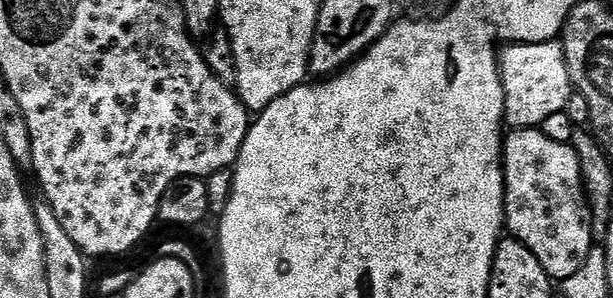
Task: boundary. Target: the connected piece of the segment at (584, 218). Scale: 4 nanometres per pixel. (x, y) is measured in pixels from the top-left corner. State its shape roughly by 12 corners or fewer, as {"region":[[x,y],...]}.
{"region":[[538,128],[504,138],[505,229],[551,280],[595,241],[580,160]]}

